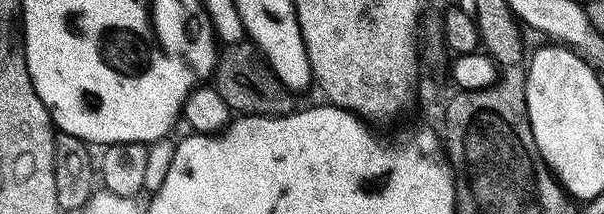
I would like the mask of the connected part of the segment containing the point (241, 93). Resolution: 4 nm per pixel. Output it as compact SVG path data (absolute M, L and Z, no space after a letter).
M242 39L236 45L218 54L213 74L213 84L217 95L225 99L225 103L233 111L243 115L258 115L261 117L284 117L296 112L296 94L285 87L277 79L277 75L269 67L262 53L250 40Z

